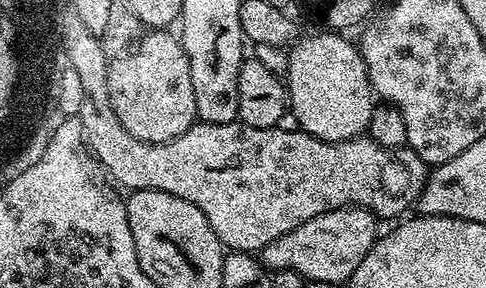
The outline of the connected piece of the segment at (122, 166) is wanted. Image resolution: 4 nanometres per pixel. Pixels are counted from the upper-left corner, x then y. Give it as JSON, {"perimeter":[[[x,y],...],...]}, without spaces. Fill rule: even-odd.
{"perimeter":[[[78,18],[67,20],[63,36],[67,36],[67,52],[71,52],[71,66],[73,70],[77,70],[85,93],[85,102],[81,102],[77,117],[83,131],[83,142],[95,157],[100,169],[108,177],[111,175],[121,187],[127,188],[126,190],[165,190],[165,194],[177,194],[177,198],[193,202],[193,206],[197,206],[197,210],[201,210],[201,214],[209,218],[209,226],[213,226],[213,234],[217,234],[224,249],[262,253],[263,248],[269,246],[269,242],[289,234],[289,230],[297,230],[301,222],[309,222],[309,218],[317,218],[317,214],[348,206],[367,208],[379,218],[399,215],[402,217],[402,212],[418,201],[425,186],[429,165],[412,148],[383,148],[366,134],[341,142],[325,142],[302,130],[286,132],[283,126],[254,128],[242,122],[196,122],[192,128],[185,130],[185,134],[164,144],[141,142],[121,126],[113,110],[107,74],[109,58],[98,35],[90,32],[85,22]]]}

